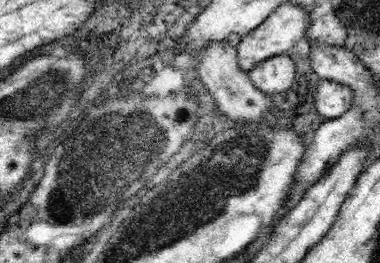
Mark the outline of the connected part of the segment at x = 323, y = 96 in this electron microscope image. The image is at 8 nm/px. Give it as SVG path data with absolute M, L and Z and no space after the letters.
M319 79L316 92L316 108L326 120L335 120L352 105L353 90L348 85Z

